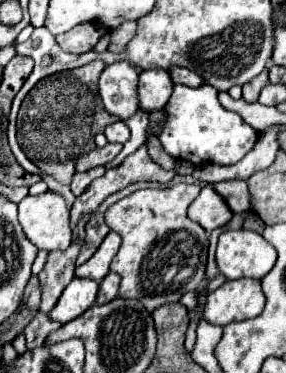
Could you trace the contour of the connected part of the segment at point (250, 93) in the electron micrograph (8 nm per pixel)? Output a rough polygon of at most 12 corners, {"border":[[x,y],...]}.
{"border":[[267,70],[243,84],[243,100],[257,102],[267,82]]}

